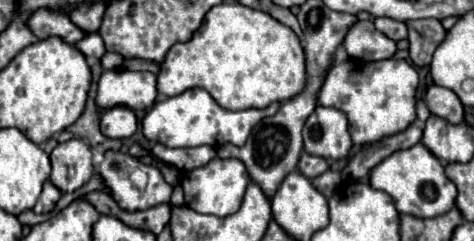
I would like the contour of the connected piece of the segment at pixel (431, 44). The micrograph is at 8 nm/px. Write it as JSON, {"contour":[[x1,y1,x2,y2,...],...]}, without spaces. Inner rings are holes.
{"contour":[[426,18,426,20,408,20,408,42,410,42,410,60,414,66,428,66,432,60,434,50,446,38,446,30,440,20]]}

